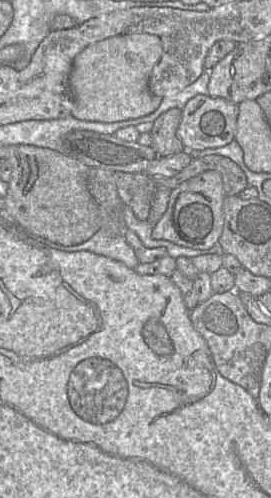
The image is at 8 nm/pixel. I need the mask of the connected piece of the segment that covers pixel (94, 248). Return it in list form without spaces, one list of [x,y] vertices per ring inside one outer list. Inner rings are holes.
[[[100,229],[86,242],[73,246],[63,246],[50,241],[43,241],[46,245],[66,252],[90,251],[113,260],[122,262],[128,268],[134,269],[139,261],[125,236],[108,236],[104,229]]]

